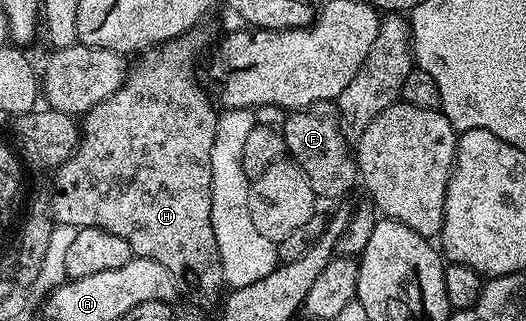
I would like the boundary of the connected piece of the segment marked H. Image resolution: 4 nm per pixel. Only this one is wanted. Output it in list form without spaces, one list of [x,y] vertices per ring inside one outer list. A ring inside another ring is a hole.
[[[190,31],[182,37],[175,37],[163,45],[148,50],[140,58],[140,60],[142,59],[141,63],[135,69],[128,70],[126,79],[119,89],[107,99],[103,99],[103,103],[91,107],[88,113],[84,114],[83,120],[80,122],[81,142],[77,144],[76,151],[62,165],[56,166],[57,178],[55,175],[51,184],[54,222],[74,225],[77,230],[99,227],[103,231],[111,231],[111,235],[119,235],[119,239],[127,239],[127,243],[133,248],[136,256],[155,259],[155,263],[163,263],[163,267],[167,267],[167,271],[178,286],[185,288],[186,285],[201,301],[213,301],[217,296],[219,296],[218,298],[222,296],[221,289],[223,290],[225,285],[225,276],[211,219],[211,199],[213,198],[211,143],[215,143],[215,127],[219,113],[210,94],[203,88],[199,77],[193,74],[193,60],[196,59],[197,52],[204,45],[205,37],[201,31]]]

